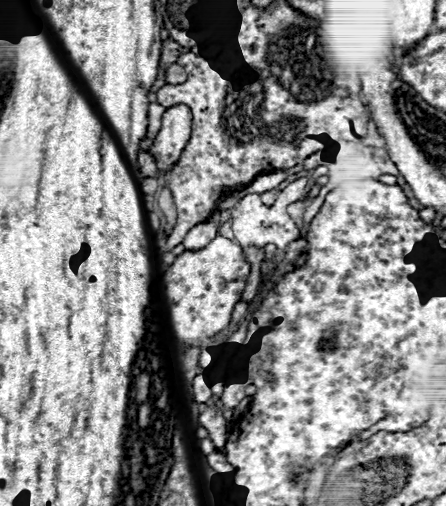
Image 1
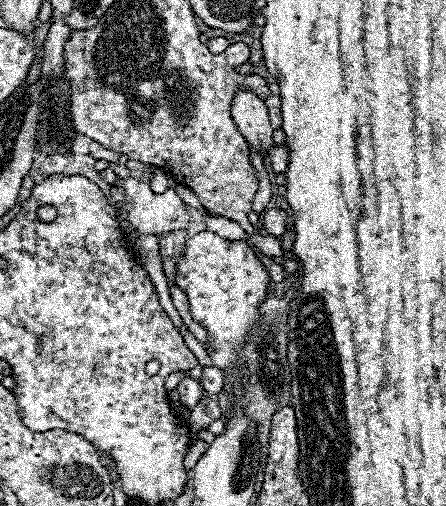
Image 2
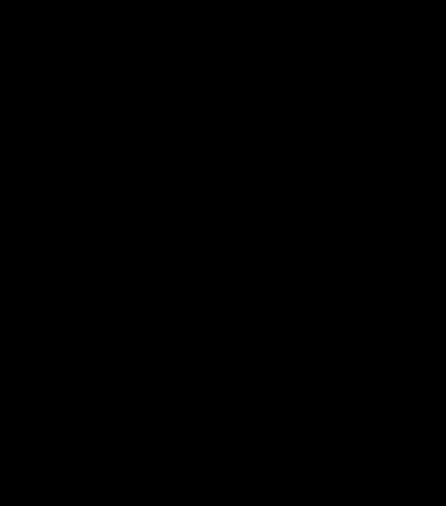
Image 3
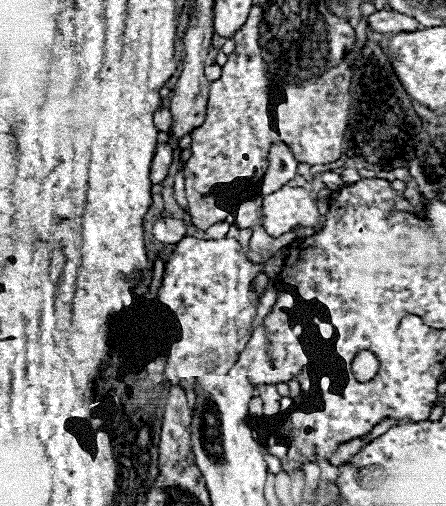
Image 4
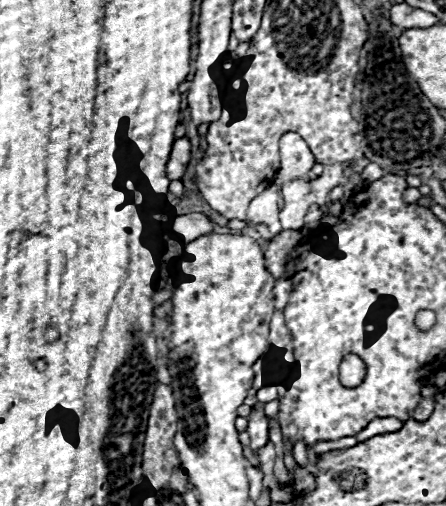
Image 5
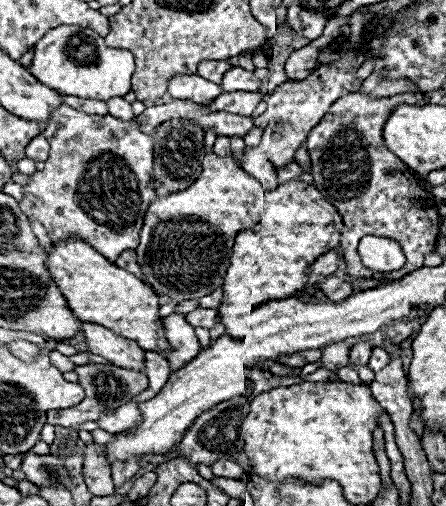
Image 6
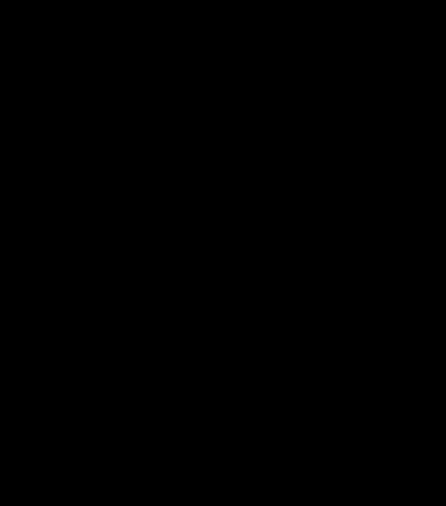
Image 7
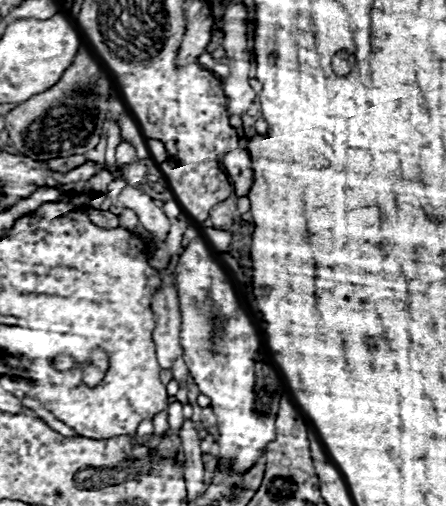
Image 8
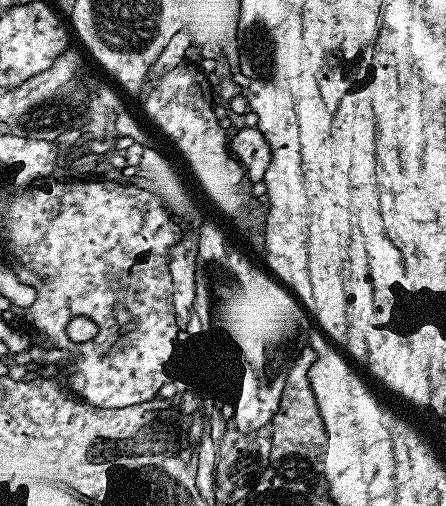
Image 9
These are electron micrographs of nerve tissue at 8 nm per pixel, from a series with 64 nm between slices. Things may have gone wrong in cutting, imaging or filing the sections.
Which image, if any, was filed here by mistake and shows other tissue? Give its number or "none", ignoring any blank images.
6

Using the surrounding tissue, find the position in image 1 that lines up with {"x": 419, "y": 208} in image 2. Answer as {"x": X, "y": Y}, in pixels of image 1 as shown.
{"x": 43, "y": 201}

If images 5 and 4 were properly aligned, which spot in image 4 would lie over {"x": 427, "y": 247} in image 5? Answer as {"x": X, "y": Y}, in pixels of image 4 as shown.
{"x": 413, "y": 252}

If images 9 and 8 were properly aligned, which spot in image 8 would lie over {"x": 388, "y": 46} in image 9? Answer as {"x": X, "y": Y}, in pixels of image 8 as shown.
{"x": 401, "y": 20}

